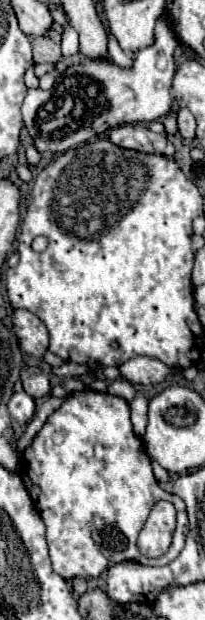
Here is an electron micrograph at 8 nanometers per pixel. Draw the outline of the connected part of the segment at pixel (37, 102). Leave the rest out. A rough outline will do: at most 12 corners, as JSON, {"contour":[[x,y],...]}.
{"contour":[[175,34],[131,70],[89,60],[29,90],[23,122],[39,152],[171,110]]}

